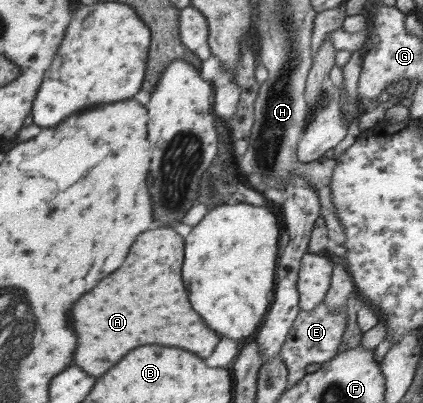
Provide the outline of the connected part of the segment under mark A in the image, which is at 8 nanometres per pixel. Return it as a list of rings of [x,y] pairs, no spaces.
[[[159,227],[141,233],[131,245],[125,263],[73,305],[71,315],[77,333],[73,363],[99,377],[131,349],[151,343],[181,347],[199,357],[209,357],[219,343],[219,335],[191,309],[181,281],[181,263],[183,237],[173,229]]]

